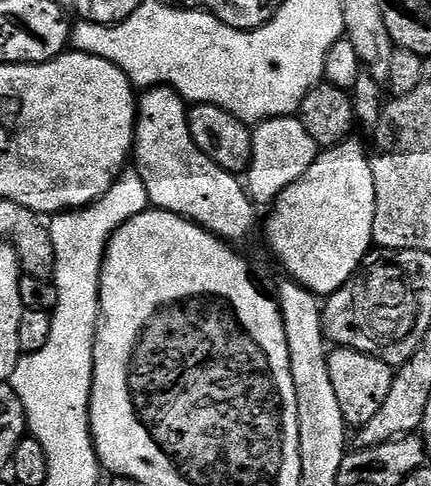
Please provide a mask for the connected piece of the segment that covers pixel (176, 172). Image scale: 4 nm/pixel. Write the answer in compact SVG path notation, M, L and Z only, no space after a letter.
M156 85L154 89L148 89L138 98L137 112L135 115L135 143L133 146L133 165L138 169L139 177L145 183L145 191L149 191L149 199L151 205L156 209L164 209L170 213L176 213L179 217L186 217L188 221L193 221L200 225L202 229L206 229L209 233L214 233L216 237L224 239L232 239L236 237L237 240L243 241L255 229L255 212L257 206L251 199L251 194L247 192L244 182L240 180L236 174L225 171L213 159L209 159L209 155L205 155L205 151L201 151L201 147L197 147L197 143L193 141L193 135L189 131L189 119L187 118L189 112L188 102L184 101L183 96L169 85Z

